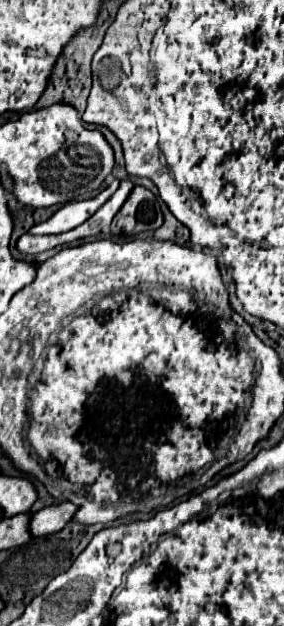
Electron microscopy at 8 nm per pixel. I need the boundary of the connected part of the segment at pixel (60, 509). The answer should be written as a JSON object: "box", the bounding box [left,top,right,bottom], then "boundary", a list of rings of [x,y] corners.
{"box":[31,500,79,538],"boundary":[[[63,500],[59,504],[51,504],[45,506],[43,510],[35,512],[31,518],[31,536],[39,538],[39,536],[49,536],[55,534],[57,530],[61,530],[65,524],[69,524],[75,516],[79,506],[75,506],[69,500]]]}

